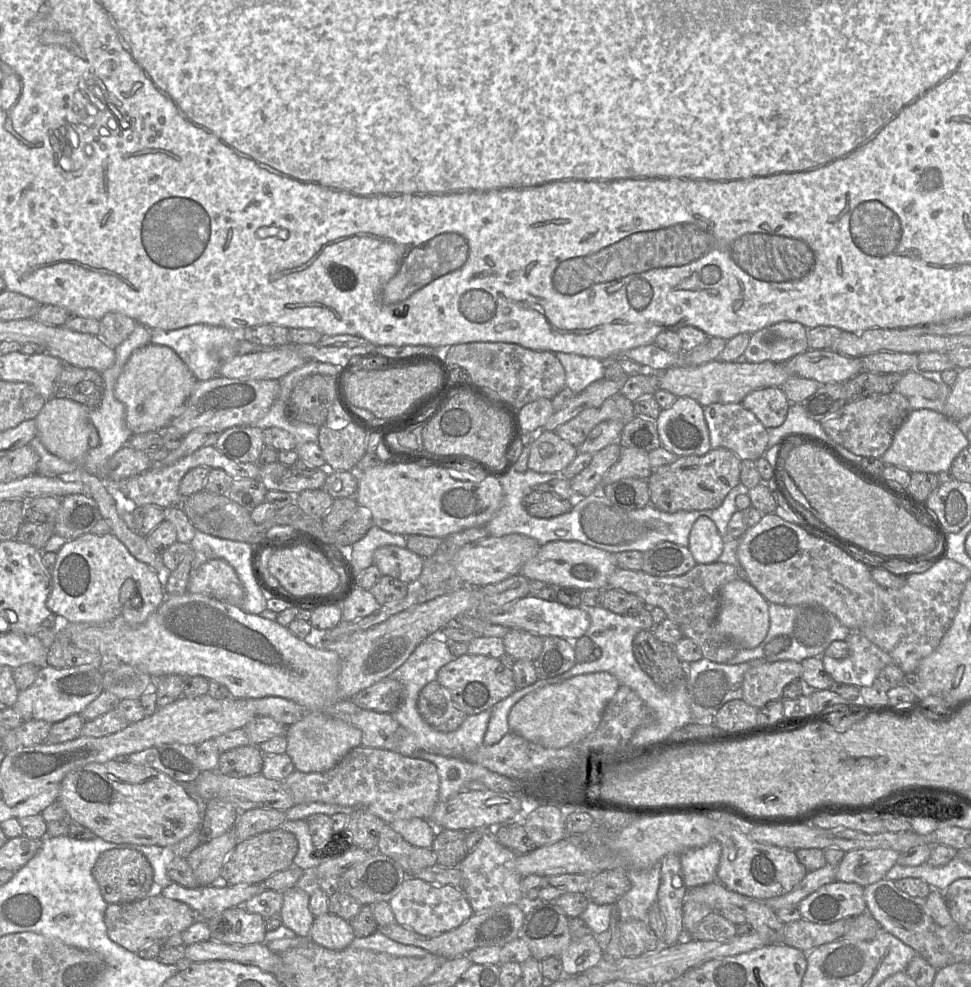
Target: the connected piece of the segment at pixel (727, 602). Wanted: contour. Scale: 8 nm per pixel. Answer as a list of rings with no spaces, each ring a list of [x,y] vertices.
[[[737,578],[728,582],[720,590],[720,607],[716,618],[716,630],[739,648],[755,648],[763,642],[769,631],[769,604],[770,602],[747,579]]]

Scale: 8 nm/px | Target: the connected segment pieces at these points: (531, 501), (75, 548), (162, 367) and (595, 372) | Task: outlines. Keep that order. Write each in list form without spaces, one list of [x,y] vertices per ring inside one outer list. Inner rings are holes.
[[[532,490],[523,498],[523,507],[533,517],[552,518],[570,512],[573,502],[552,493]]]
[[[86,533],[67,540],[56,555],[56,562],[51,570],[52,589],[46,606],[61,622],[103,624],[121,618],[130,626],[138,626],[158,609],[166,597],[163,576],[137,560],[113,533]],[[136,595],[142,598],[142,604],[138,608],[131,606],[131,599]]]
[[[149,343],[135,350],[119,375],[115,397],[125,406],[125,421],[132,435],[161,431],[183,409],[197,379],[169,347]]]
[[[562,352],[555,355],[565,369],[565,385],[573,394],[579,394],[591,383],[604,378],[605,367],[598,358]]]

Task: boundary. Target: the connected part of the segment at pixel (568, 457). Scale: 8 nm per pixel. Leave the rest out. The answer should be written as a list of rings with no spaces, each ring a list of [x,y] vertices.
[[[543,429],[533,441],[528,469],[537,473],[561,473],[577,456],[577,448],[554,431]]]

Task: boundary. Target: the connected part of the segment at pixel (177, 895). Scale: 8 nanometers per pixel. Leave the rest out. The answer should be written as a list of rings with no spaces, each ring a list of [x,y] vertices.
[[[170,882],[158,891],[166,898],[187,904],[198,919],[208,921],[228,908],[243,906],[266,889],[263,883],[226,885],[219,882],[209,886],[187,888]]]

